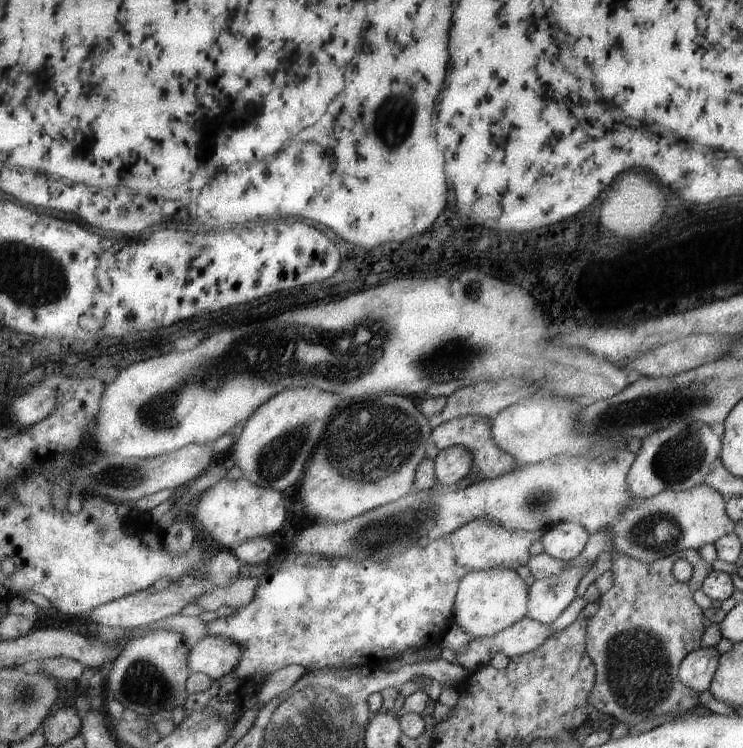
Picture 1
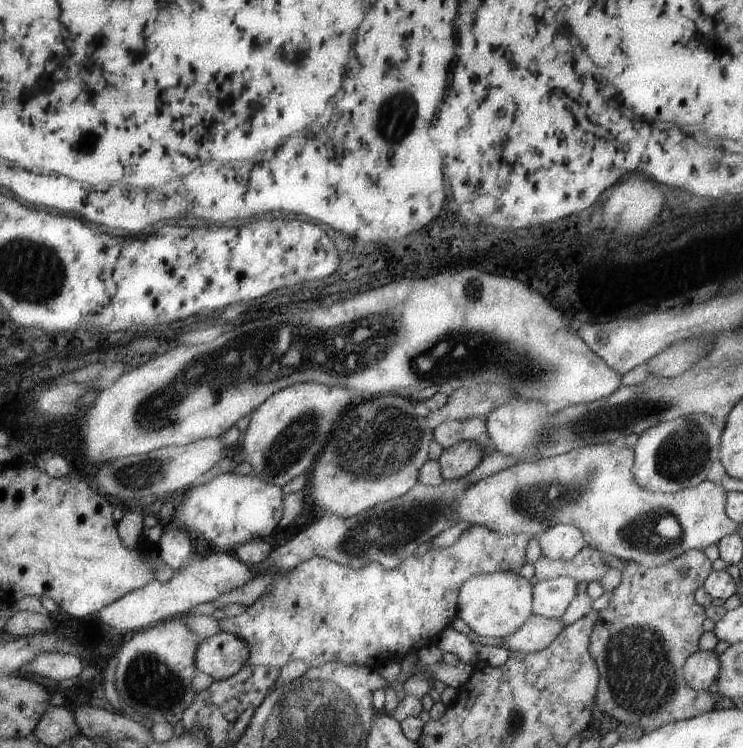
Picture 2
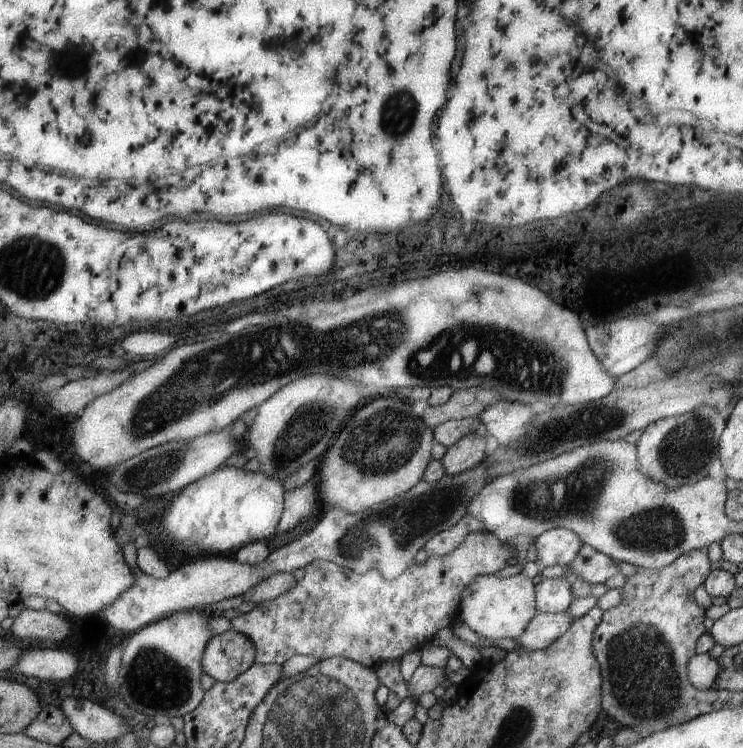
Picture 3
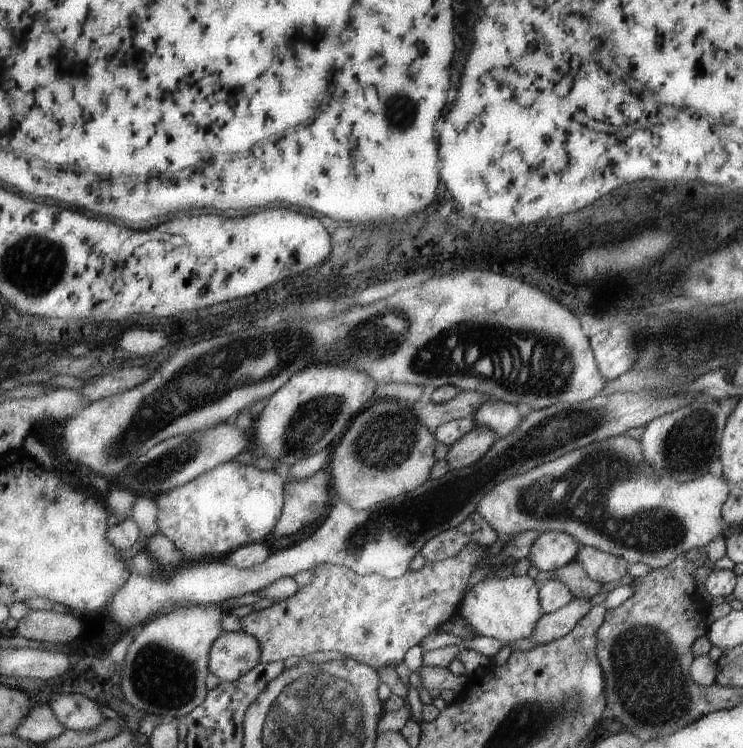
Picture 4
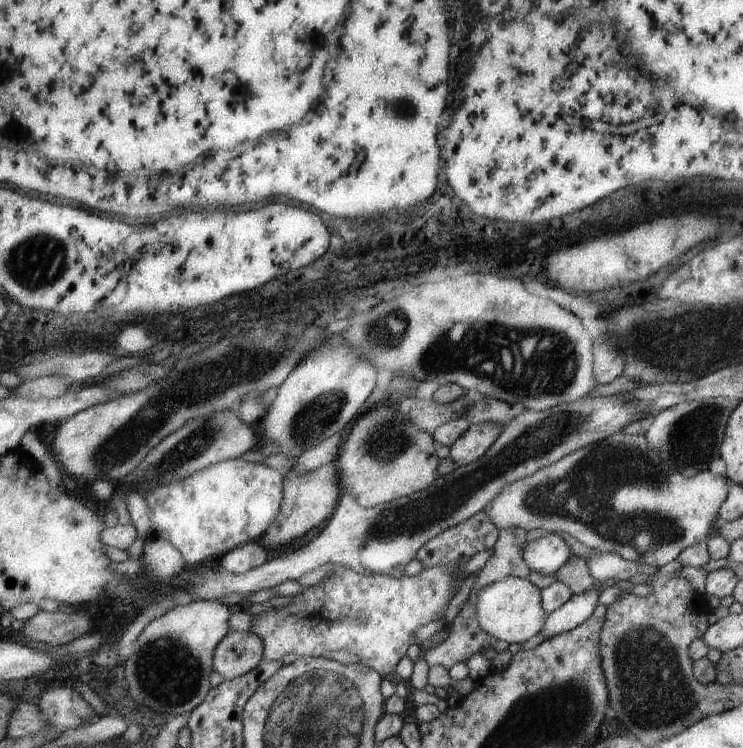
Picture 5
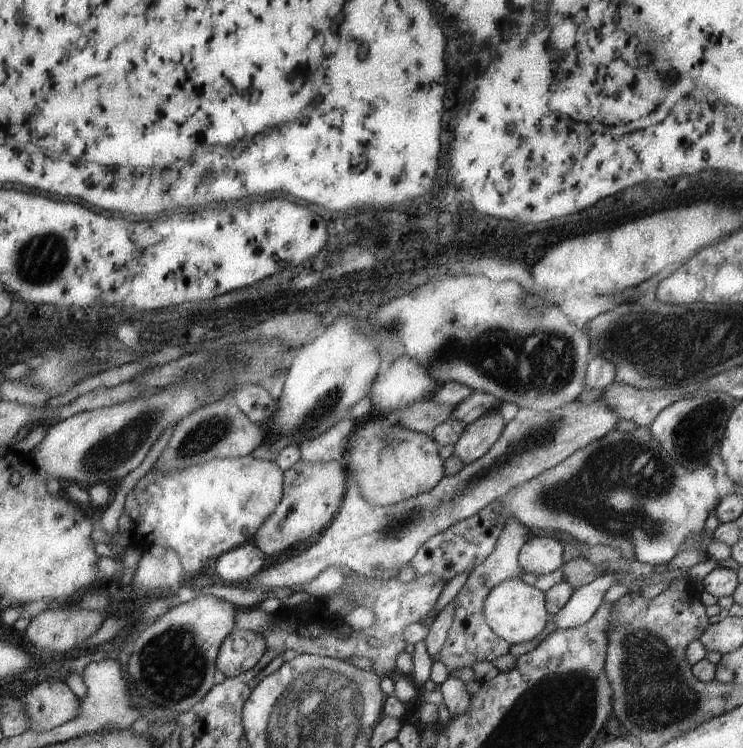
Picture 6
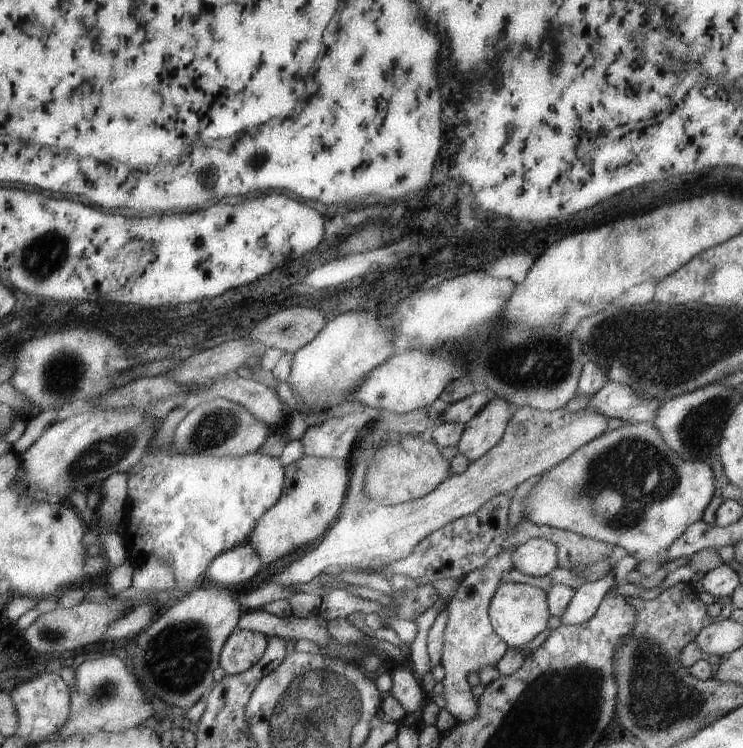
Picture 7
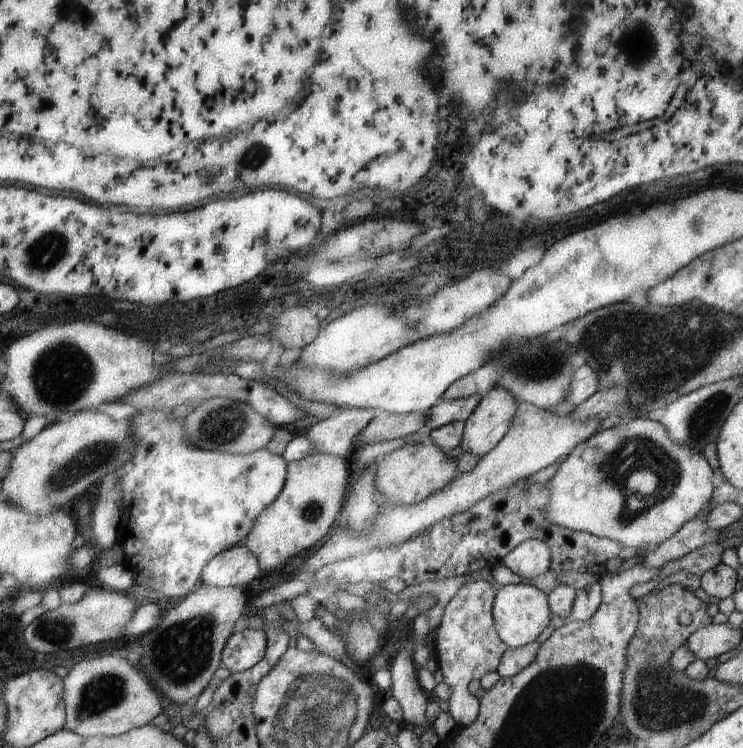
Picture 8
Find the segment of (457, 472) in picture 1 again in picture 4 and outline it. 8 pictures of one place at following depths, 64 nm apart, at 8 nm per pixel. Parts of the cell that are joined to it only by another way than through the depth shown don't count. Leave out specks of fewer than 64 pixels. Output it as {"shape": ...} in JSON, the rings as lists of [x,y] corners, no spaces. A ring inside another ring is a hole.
{"shape":[[[475,424],[449,445],[444,456],[446,463],[450,469],[469,466],[488,451],[494,443],[493,440],[495,440],[495,433],[489,427]]]}

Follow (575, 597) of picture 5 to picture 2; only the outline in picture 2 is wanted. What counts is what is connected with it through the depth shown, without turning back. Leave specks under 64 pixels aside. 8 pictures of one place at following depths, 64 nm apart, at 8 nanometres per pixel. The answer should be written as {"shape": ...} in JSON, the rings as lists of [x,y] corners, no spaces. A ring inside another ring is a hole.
{"shape":[[[532,614],[515,632],[501,638],[503,648],[509,652],[537,652],[545,648],[563,627],[559,618],[543,618]]]}

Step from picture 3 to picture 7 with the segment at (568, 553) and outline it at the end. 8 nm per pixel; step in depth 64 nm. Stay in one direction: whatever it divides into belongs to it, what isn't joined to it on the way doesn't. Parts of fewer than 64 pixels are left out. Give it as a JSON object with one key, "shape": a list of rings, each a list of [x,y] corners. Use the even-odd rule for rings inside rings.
{"shape":[[[531,537],[516,546],[510,554],[512,568],[529,576],[545,576],[557,567],[556,546],[552,542]]]}

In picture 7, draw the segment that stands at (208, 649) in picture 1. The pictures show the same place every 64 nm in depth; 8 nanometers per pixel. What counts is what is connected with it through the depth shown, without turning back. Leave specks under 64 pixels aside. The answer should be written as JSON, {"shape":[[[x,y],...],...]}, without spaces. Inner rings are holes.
{"shape":[[[233,629],[219,653],[218,666],[234,675],[253,666],[266,649],[267,637],[247,629]]]}

